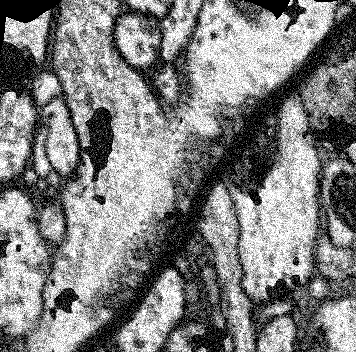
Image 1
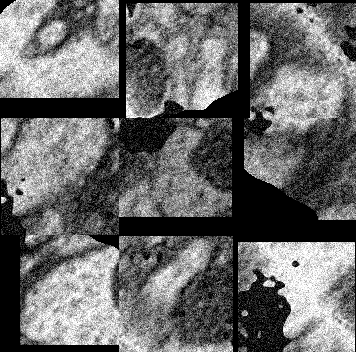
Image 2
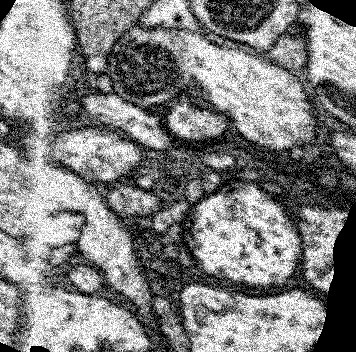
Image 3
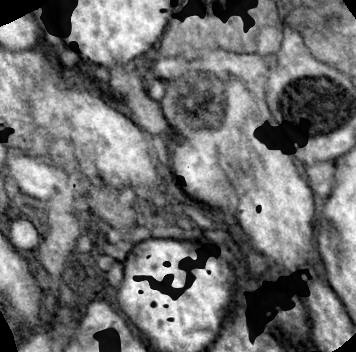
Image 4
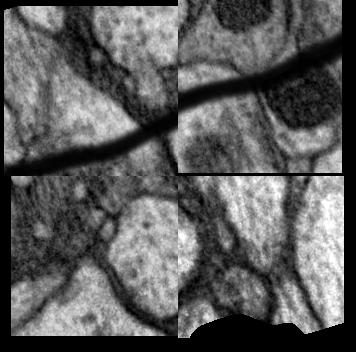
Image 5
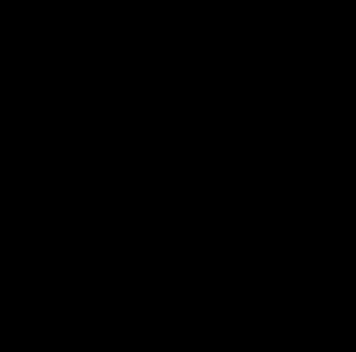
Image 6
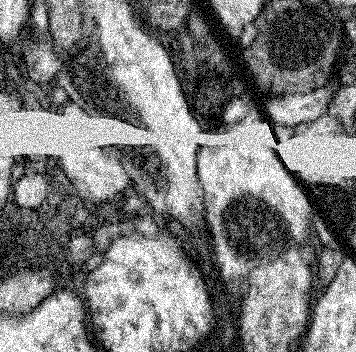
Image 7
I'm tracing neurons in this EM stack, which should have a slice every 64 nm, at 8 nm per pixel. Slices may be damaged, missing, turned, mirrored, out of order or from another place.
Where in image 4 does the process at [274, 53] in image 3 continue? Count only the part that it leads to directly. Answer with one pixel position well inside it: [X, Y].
[322, 175]

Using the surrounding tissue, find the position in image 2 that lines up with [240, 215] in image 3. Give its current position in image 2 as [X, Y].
[314, 117]

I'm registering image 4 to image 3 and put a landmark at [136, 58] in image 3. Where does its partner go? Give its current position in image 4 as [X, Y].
[197, 88]

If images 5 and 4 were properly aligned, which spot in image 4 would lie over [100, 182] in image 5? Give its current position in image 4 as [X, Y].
[103, 233]

